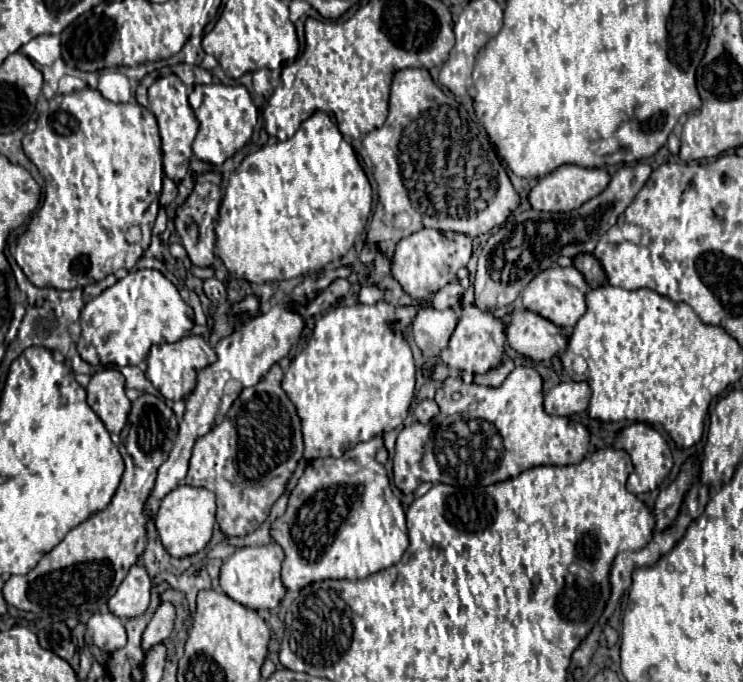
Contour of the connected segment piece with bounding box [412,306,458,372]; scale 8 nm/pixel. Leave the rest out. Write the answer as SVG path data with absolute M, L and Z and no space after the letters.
M426 306L418 310L414 318L414 326L412 326L414 328L412 336L414 336L416 346L426 356L426 364L424 364L426 372L434 366L436 352L448 346L448 340L456 324L458 324L458 314L452 308L436 310L432 306Z

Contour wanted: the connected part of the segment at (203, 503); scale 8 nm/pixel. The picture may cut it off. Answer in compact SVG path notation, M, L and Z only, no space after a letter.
M183 483L162 498L160 510L154 516L154 524L162 540L162 546L174 558L192 556L204 550L212 538L214 522L216 522L216 494L206 488L194 488Z

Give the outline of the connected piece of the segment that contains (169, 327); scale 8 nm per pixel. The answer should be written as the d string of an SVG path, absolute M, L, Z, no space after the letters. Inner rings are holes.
M136 270L100 296L92 298L80 314L82 334L78 354L92 366L138 366L150 346L176 342L194 326L194 310L180 298L176 286L158 270Z

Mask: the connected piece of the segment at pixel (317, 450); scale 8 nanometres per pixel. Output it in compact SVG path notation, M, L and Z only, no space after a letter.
M378 302L374 306L338 306L316 320L306 348L292 360L282 380L282 388L294 402L302 420L306 460L340 458L346 448L368 442L384 432L392 432L404 422L416 384L416 364L406 338L408 324L414 318L416 308L420 306L394 308L386 302Z

